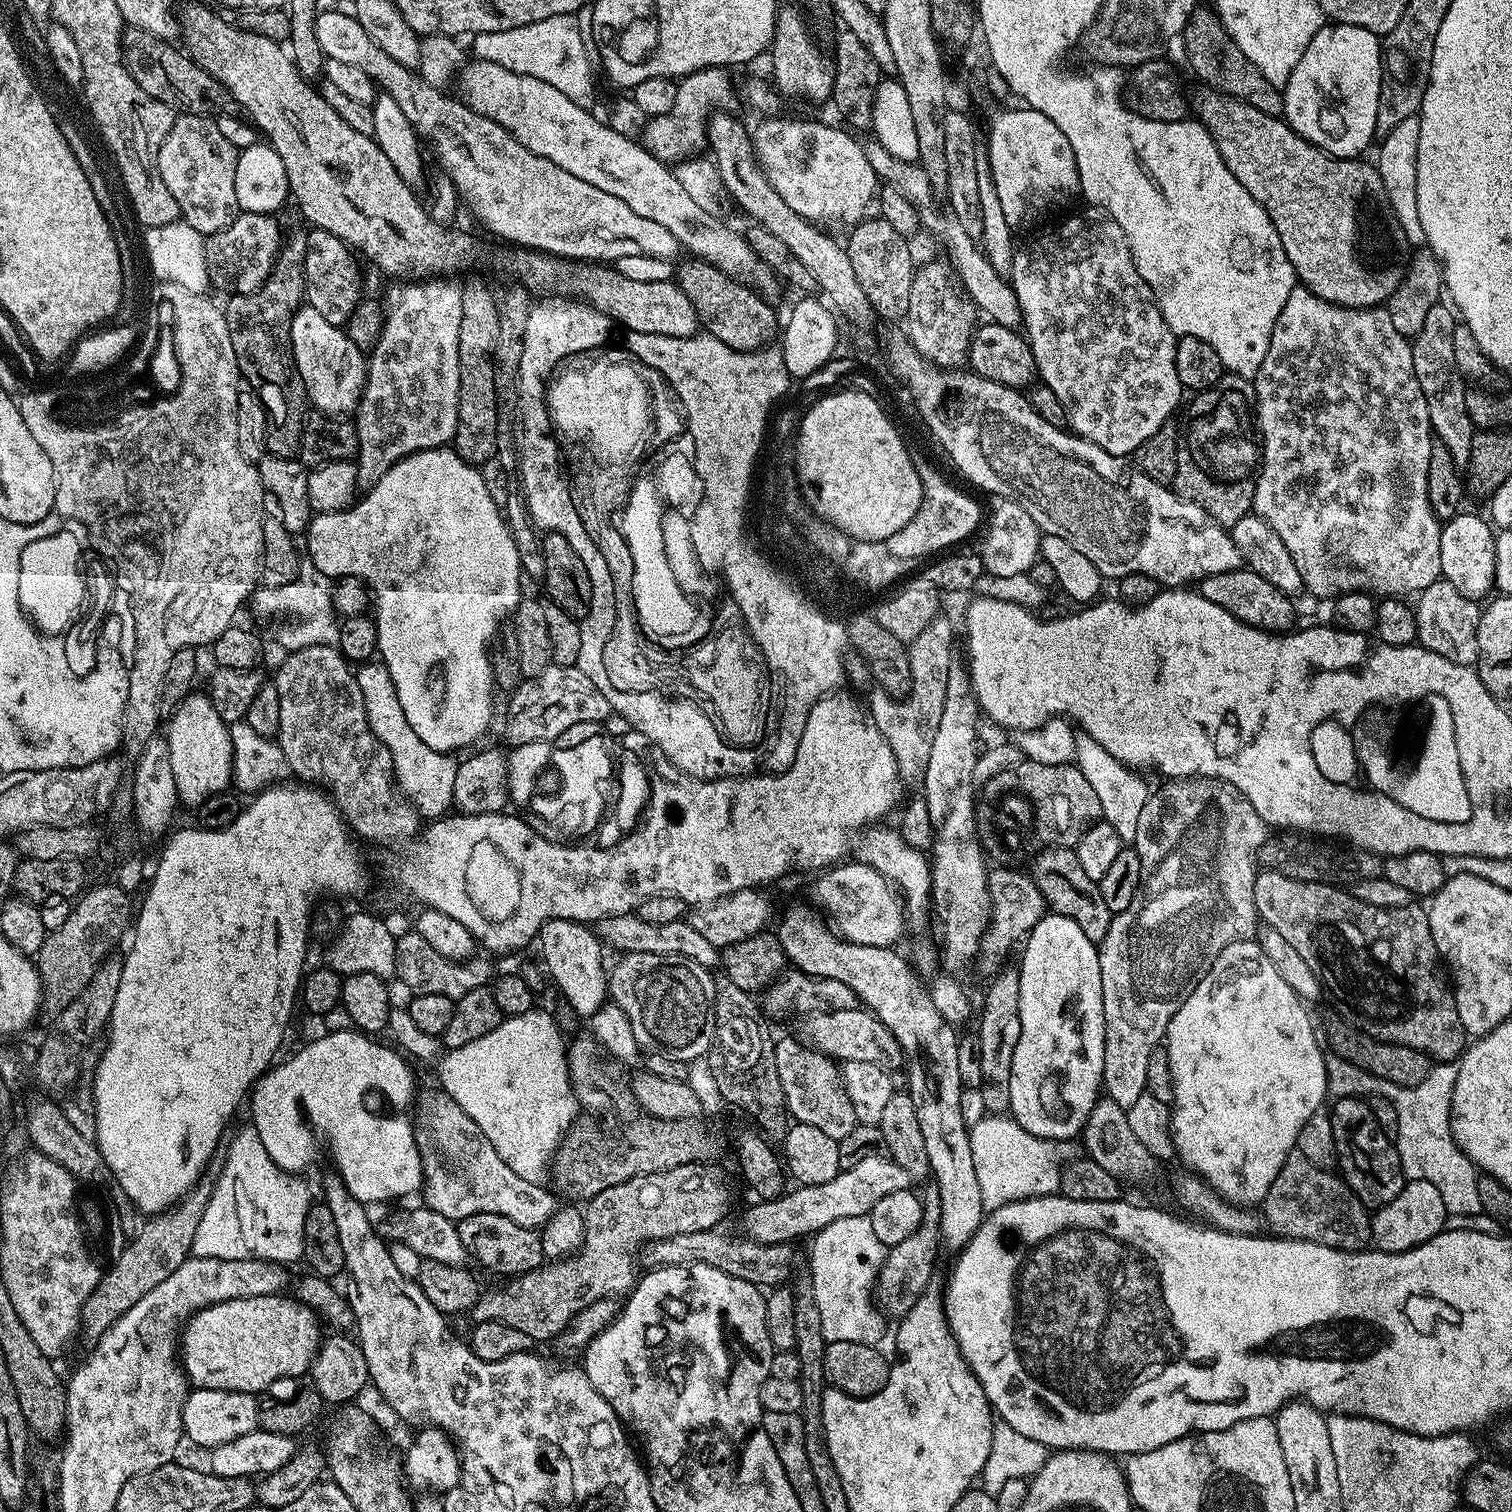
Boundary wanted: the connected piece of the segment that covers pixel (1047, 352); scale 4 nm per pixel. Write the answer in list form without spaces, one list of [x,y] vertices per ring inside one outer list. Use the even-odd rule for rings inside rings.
[[[1088,206],[1085,209],[1068,217],[1056,228],[1044,231],[1032,239],[1029,244],[1020,244],[1013,254],[1010,283],[1021,308],[1022,332],[1033,352],[1039,379],[1046,386],[1050,386],[1050,390],[1054,390],[1058,402],[1062,402],[1067,427],[1083,440],[1089,440],[1102,446],[1102,450],[1115,456],[1128,458],[1136,453],[1138,446],[1142,446],[1142,442],[1146,442],[1146,438],[1150,438],[1150,434],[1154,434],[1173,419],[1172,411],[1180,404],[1182,389],[1178,382],[1178,370],[1174,366],[1178,338],[1170,330],[1170,326],[1166,326],[1164,315],[1160,312],[1160,306],[1156,302],[1156,294],[1152,291],[1152,287],[1145,282],[1142,274],[1138,274],[1138,270],[1134,266],[1132,251],[1126,242],[1125,235],[1122,234],[1121,227],[1114,222],[1108,212],[1095,206]]]

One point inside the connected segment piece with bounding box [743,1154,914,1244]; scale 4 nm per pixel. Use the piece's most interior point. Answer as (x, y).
(854, 1192)

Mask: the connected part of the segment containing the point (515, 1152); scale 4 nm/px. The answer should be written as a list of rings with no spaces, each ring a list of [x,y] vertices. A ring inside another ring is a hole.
[[[534,1006],[526,1014],[501,1019],[496,1029],[467,1042],[457,1049],[447,1049],[439,1057],[439,1087],[477,1124],[478,1130],[494,1146],[498,1156],[519,1178],[539,1184],[549,1175],[553,1157],[560,1149],[560,1143],[573,1127],[572,1119],[578,1113],[576,1095],[568,1077],[568,1053],[566,1042],[560,1038],[556,1020],[540,1006]]]

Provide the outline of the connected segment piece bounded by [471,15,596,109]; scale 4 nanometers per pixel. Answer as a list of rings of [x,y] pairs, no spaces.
[[[575,15],[559,16],[534,22],[530,26],[518,26],[518,30],[477,32],[471,37],[471,55],[477,60],[494,62],[530,78],[542,78],[542,82],[566,94],[570,102],[578,102],[578,106],[591,109],[596,100],[596,84],[592,81],[594,71],[587,60],[590,48],[585,33],[584,36],[580,33],[580,24],[576,20],[579,19]]]

